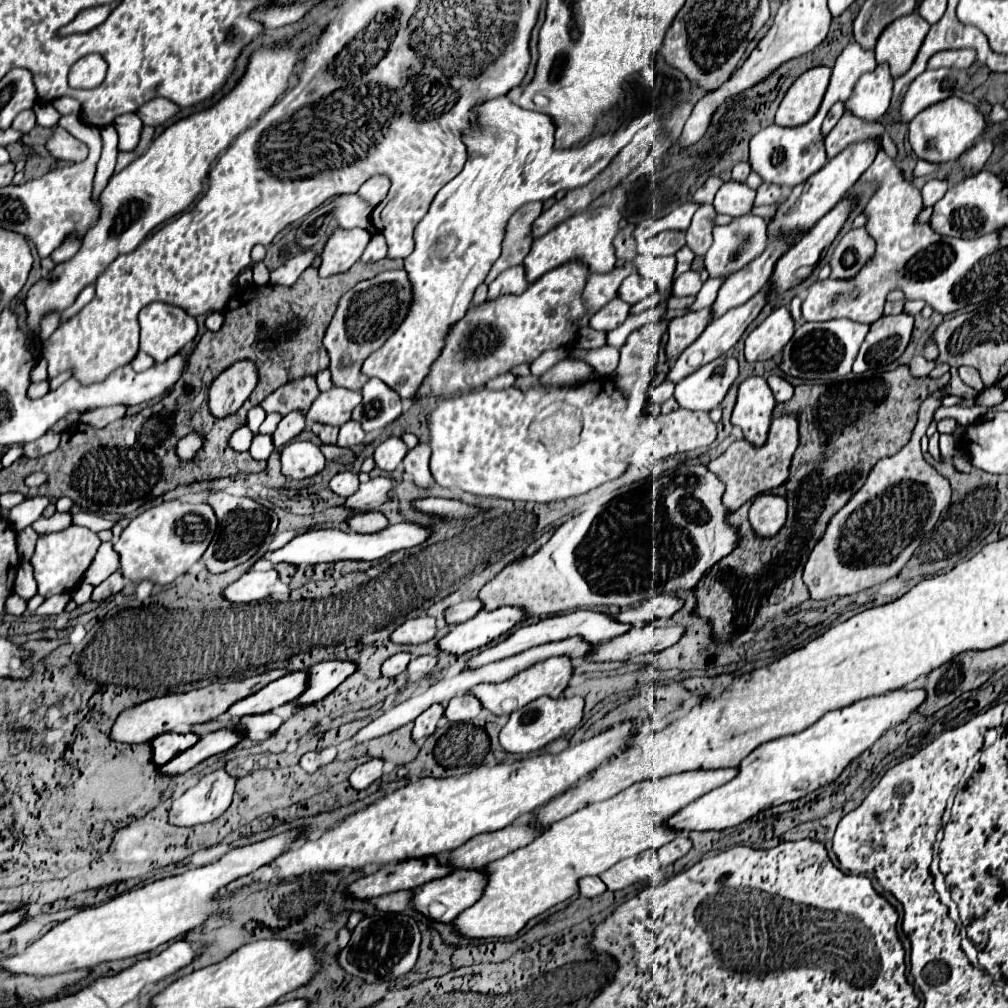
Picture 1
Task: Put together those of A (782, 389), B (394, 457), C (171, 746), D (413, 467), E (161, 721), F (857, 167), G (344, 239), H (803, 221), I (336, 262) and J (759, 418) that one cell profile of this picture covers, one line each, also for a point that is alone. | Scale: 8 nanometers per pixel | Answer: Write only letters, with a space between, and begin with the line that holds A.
A
B
C
D
E
F H
G I
J

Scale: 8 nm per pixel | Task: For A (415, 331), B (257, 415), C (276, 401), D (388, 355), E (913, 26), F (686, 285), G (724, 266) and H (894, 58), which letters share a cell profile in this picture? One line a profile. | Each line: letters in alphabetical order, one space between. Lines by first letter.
A D
B
C
E H
F
G

